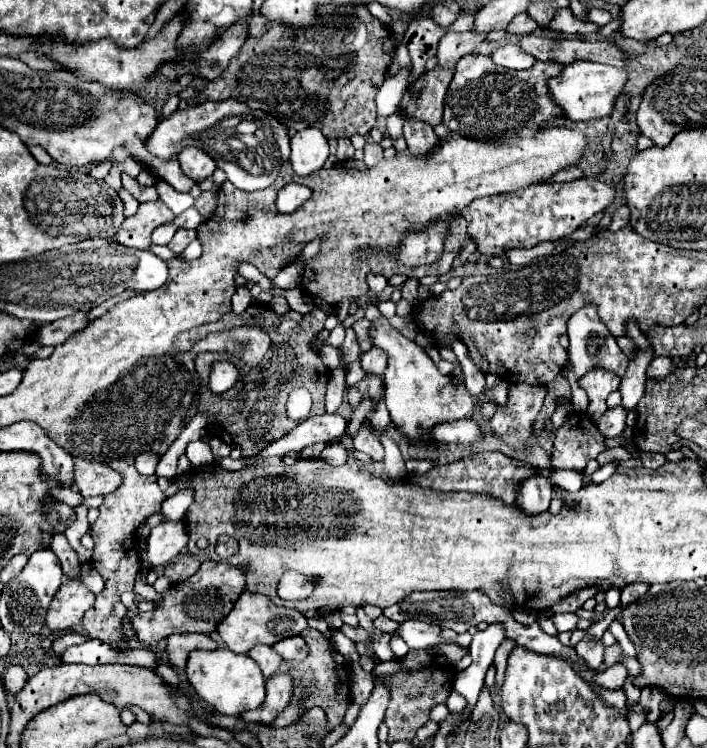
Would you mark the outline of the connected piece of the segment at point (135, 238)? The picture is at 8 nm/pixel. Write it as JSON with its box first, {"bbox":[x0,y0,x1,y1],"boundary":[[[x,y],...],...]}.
{"bbox":[113,201,173,245],"boundary":[[[153,201],[153,203],[141,203],[139,211],[125,219],[119,235],[115,235],[113,241],[119,241],[121,245],[151,245],[151,231],[159,225],[171,223],[173,213],[165,207],[165,203]]]}

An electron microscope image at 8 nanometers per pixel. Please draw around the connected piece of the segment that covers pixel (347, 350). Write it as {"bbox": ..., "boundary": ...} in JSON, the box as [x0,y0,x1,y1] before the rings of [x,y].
{"bbox":[343,327,361,363],"boundary":[[[351,327],[347,329],[347,337],[343,341],[343,353],[345,353],[345,363],[351,363],[353,359],[357,359],[361,355],[359,341],[357,341],[357,333]]]}

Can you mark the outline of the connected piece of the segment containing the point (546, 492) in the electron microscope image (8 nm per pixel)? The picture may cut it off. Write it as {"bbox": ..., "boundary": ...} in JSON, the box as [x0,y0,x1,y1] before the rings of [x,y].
{"bbox":[517,475,553,515],"boundary":[[[541,475],[527,479],[521,485],[521,495],[517,497],[517,505],[521,509],[525,509],[525,513],[533,515],[533,513],[541,513],[549,509],[553,497],[553,487],[551,487],[551,479],[545,479]]]}

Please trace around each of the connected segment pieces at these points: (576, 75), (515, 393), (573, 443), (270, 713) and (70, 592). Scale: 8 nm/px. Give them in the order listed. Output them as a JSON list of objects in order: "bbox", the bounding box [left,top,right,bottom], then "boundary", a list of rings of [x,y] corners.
[{"bbox":[549,61,629,121],"boundary":[[[575,61],[563,67],[561,75],[555,79],[549,79],[549,91],[563,107],[565,117],[571,121],[591,121],[591,119],[603,119],[613,113],[617,97],[623,93],[623,87],[629,79],[627,69],[591,63],[591,61]]]},{"bbox":[491,383,545,449],"boundary":[[[515,383],[509,389],[505,405],[495,407],[491,427],[513,449],[523,449],[523,443],[533,435],[533,421],[543,407],[545,391],[539,385]]]},{"bbox":[551,413,605,471],"boundary":[[[573,413],[575,424],[570,425],[568,422],[561,425],[553,435],[555,435],[555,449],[551,453],[551,463],[553,467],[559,469],[577,469],[583,471],[585,465],[589,463],[589,459],[595,459],[599,453],[605,451],[605,435],[599,431],[596,423],[594,423],[586,414]]]},{"bbox":[241,673,293,725],"boundary":[[[277,673],[273,677],[267,679],[267,697],[265,703],[253,711],[245,711],[245,715],[241,715],[245,721],[255,721],[255,723],[263,723],[263,725],[271,725],[275,721],[275,717],[291,703],[293,699],[293,677],[287,673]]]},{"bbox":[45,579,95,631],"boundary":[[[69,579],[65,585],[59,587],[57,595],[53,597],[45,625],[51,631],[65,631],[71,627],[79,627],[87,609],[95,603],[95,595],[77,579]]]}]

